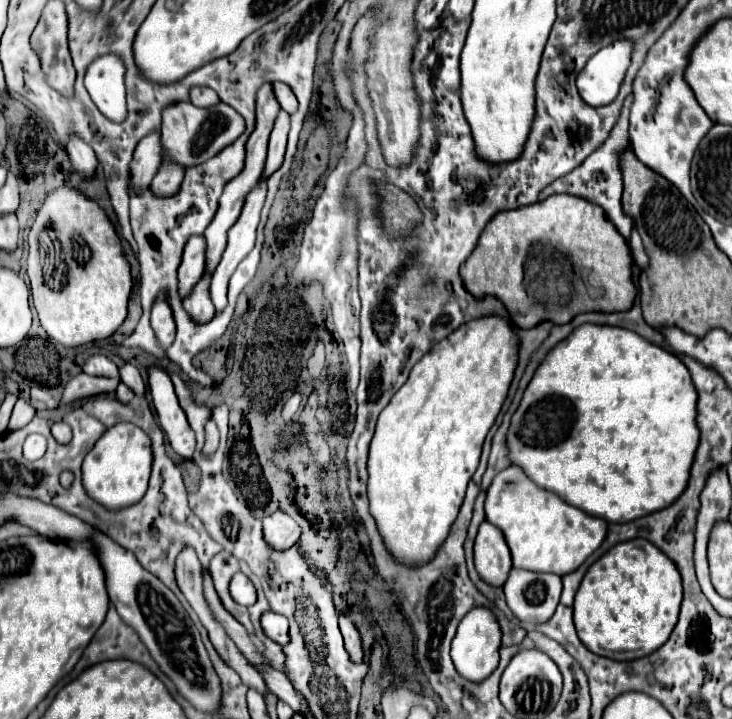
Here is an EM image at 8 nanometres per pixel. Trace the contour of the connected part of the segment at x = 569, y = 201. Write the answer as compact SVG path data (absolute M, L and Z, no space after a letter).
M552 194L548 196L546 200L542 202L536 202L536 204L528 204L524 208L516 208L516 210L502 210L502 212L496 212L490 220L490 224L484 228L484 232L480 234L478 238L478 244L476 248L472 250L472 254L468 256L468 260L460 266L460 276L464 280L464 288L476 296L476 300L482 300L484 296L494 296L498 298L508 314L510 314L510 320L522 328L522 330L528 330L528 328L534 328L542 322L552 322L552 324L566 324L570 322L576 314L582 314L582 312L592 312L592 310L602 310L602 312L624 312L632 306L634 302L634 296L636 296L636 286L632 282L632 254L630 254L630 246L626 244L626 240L616 232L616 228L610 224L610 220L604 216L604 210L596 204L590 204L578 196L570 196L570 194Z

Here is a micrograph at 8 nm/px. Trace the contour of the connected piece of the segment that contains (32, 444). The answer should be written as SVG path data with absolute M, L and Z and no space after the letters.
M30 434L24 442L24 458L38 460L46 452L46 438L40 434Z

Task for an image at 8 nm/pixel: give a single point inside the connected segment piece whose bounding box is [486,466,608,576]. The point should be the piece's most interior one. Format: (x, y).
(544, 534)

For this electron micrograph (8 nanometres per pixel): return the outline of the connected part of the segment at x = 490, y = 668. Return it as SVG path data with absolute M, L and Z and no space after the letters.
M486 608L470 610L460 622L458 632L452 640L452 650L450 650L454 668L460 672L460 676L464 676L468 682L484 682L498 666L500 636L502 636L500 626L496 624L496 618L490 610Z

